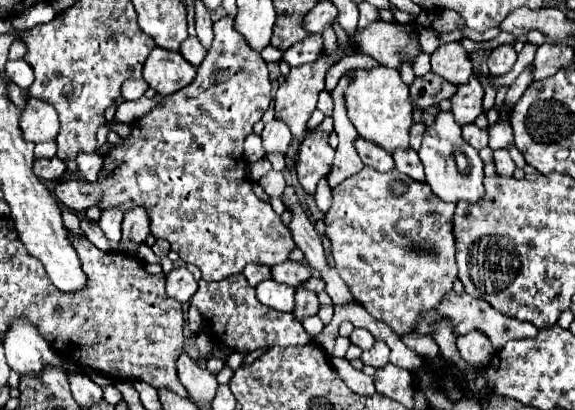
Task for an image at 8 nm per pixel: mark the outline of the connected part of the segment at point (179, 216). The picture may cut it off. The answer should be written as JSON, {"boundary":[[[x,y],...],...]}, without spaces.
{"boundary":[[[224,16],[222,20],[214,22],[214,42],[212,42],[212,48],[208,50],[206,58],[202,60],[202,64],[198,66],[198,76],[194,78],[194,82],[190,82],[188,86],[184,86],[180,92],[176,94],[170,94],[164,98],[164,104],[154,108],[152,112],[148,112],[146,116],[142,116],[136,124],[132,124],[132,134],[124,140],[122,146],[114,146],[110,150],[108,156],[104,156],[104,168],[100,172],[100,178],[98,182],[86,182],[86,180],[64,180],[56,186],[54,194],[56,198],[68,206],[70,210],[74,212],[84,212],[86,208],[94,206],[100,202],[102,210],[110,208],[110,206],[118,206],[122,210],[128,210],[132,206],[144,206],[148,210],[148,216],[150,216],[150,232],[156,236],[156,238],[164,238],[170,242],[172,250],[178,252],[178,256],[188,262],[188,264],[194,264],[202,270],[202,278],[204,280],[222,280],[226,276],[232,276],[232,274],[240,274],[244,270],[246,264],[264,264],[264,266],[274,266],[274,264],[280,264],[280,262],[286,262],[290,252],[296,248],[296,242],[292,238],[292,232],[290,228],[282,222],[282,218],[272,210],[272,206],[264,200],[260,200],[254,192],[252,192],[252,186],[248,182],[248,172],[246,172],[246,160],[244,160],[244,140],[248,134],[252,134],[252,126],[262,118],[262,114],[266,112],[266,108],[270,106],[270,78],[268,78],[268,66],[266,62],[262,60],[260,52],[256,52],[254,48],[250,48],[250,44],[246,42],[246,38],[242,38],[238,34],[238,30],[234,28],[234,20]]]}

